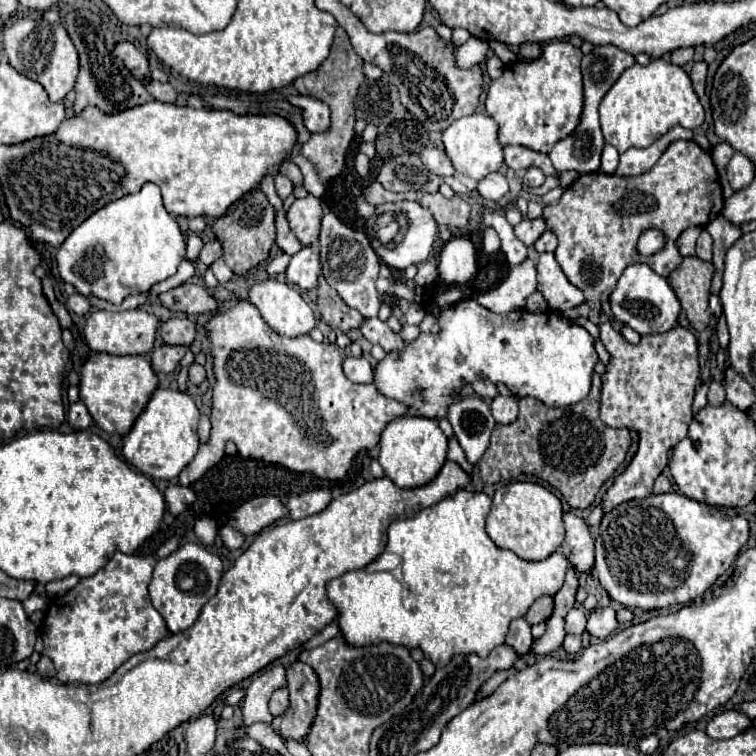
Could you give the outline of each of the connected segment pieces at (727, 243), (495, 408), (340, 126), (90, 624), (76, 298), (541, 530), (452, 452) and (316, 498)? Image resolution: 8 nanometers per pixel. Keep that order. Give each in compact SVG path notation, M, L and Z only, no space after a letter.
M714 219L712 223L706 225L706 229L710 231L712 239L714 239L714 263L715 272L711 283L711 293L719 295L723 284L724 271L724 255L728 251L728 247L732 247L732 243L736 243L736 239L740 239L742 231L738 227L734 227L732 223L728 223L726 219Z
M498 395L498 397L492 399L490 409L492 409L492 417L496 419L496 423L500 423L500 425L514 423L516 415L518 415L518 399Z
M338 27L328 59L316 71L310 71L310 73L306 73L294 81L294 87L298 89L298 93L322 99L332 111L332 127L326 133L314 133L310 137L310 141L306 141L300 147L300 155L316 167L316 173L318 173L322 183L328 183L330 179L340 175L340 171L344 169L346 149L350 147L352 137L354 137L354 131L352 131L354 129L354 97L358 93L360 83L364 81L362 65L364 65L364 61L352 49L346 31L342 27Z
M116 551L114 557L106 563L106 567L102 567L96 575L80 579L74 589L52 599L40 635L44 639L42 655L52 659L56 667L56 677L60 681L64 683L78 681L84 685L102 683L132 655L152 649L160 639L168 635L168 627L162 615L152 607L152 601L148 599L148 583L152 579L156 561L158 561L156 555L138 557L138 555L126 555Z
M78 293L78 295L72 295L70 299L68 299L68 307L74 311L74 313L78 313L78 315L86 315L88 311L90 311L90 303Z
M508 483L500 487L494 495L492 509L486 519L486 531L498 547L510 549L526 561L542 561L562 545L562 503L554 493L538 483Z
M450 439L450 445L448 445L448 459L454 461L454 463L458 463L468 475L472 475L472 465L466 461L464 451L462 451L462 447L460 447L460 443L458 443L456 439Z
M327 487L313 488L300 494L289 494L286 505L290 509L292 519L304 519L308 515L320 513L328 503L332 495Z

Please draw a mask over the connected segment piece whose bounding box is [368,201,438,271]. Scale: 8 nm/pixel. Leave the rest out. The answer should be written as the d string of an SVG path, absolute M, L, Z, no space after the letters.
M402 201L402 203L386 203L386 205L376 207L376 217L386 211L390 211L390 213L402 211L408 217L408 229L406 229L404 239L394 249L378 245L378 239L376 239L374 231L370 229L368 235L370 235L374 251L382 257L382 261L388 267L400 269L400 271L410 265L418 265L418 263L426 261L432 251L432 245L436 239L436 229L438 229L430 211L424 209L418 201Z

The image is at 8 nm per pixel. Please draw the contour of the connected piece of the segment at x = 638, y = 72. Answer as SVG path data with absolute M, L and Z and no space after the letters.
M654 59L646 67L628 67L600 103L600 125L604 139L620 153L632 147L640 149L652 145L674 125L696 129L702 125L702 121L704 107L694 93L688 73L666 59Z

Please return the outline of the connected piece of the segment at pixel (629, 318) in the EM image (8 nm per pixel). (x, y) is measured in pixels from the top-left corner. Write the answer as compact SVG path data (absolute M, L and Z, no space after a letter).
M632 263L624 269L616 289L610 295L610 307L618 321L632 327L640 335L658 335L678 325L680 301L668 285L666 277L654 273L646 263Z

